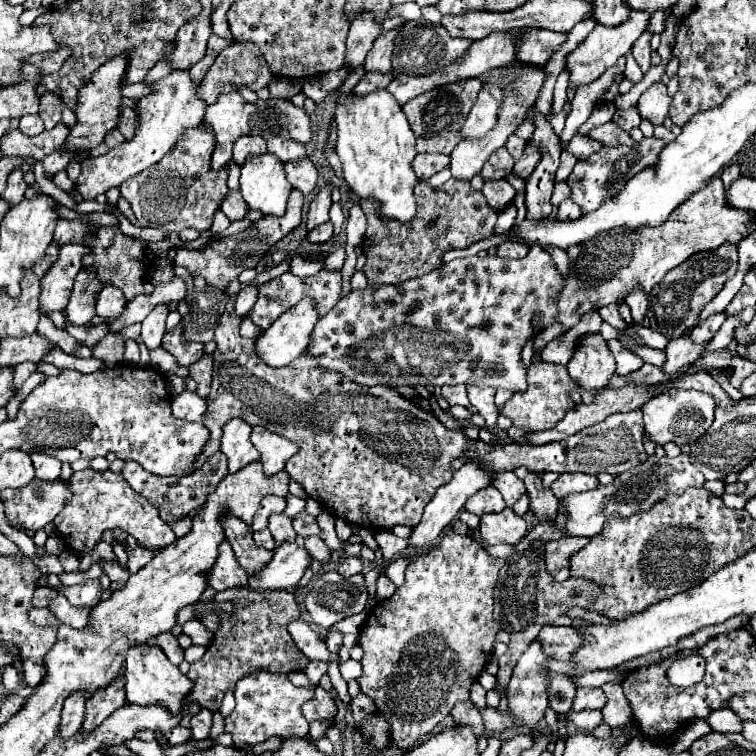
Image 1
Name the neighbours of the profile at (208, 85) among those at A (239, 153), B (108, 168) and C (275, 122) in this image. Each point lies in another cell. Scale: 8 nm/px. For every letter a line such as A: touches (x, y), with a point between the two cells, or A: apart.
A: apart
B: touches (200, 98)
C: touches (221, 94)

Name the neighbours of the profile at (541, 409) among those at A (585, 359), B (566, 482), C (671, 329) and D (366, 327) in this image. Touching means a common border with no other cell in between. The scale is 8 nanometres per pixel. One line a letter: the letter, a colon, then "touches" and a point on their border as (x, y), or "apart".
A: touches (571, 378)
B: apart
C: apart
D: touches (527, 384)

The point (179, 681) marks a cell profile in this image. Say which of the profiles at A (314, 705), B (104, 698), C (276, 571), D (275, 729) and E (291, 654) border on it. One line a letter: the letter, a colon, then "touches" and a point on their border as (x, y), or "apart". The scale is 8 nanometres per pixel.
A: apart
B: touches (124, 685)
C: apart
D: apart
E: touches (192, 687)

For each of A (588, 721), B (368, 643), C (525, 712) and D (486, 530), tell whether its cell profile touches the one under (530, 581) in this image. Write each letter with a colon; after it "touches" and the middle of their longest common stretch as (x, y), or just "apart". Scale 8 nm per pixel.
A: apart
B: touches (493, 597)
C: touches (516, 663)
D: touches (521, 538)

